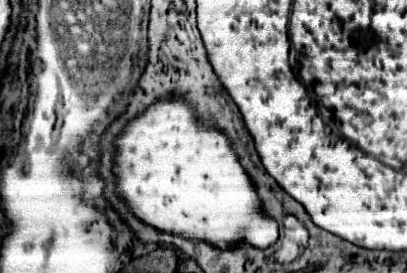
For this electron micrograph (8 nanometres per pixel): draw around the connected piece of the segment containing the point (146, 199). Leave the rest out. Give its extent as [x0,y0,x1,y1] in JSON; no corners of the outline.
[115,100,279,248]

